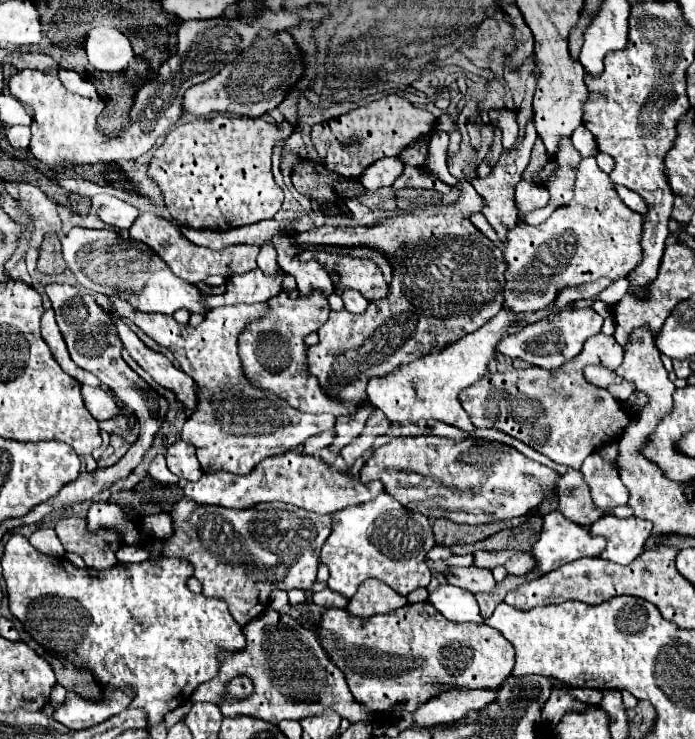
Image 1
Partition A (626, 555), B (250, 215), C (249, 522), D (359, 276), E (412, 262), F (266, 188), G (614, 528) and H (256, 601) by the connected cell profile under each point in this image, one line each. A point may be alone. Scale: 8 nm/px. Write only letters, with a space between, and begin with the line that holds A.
A G
B F
C H
D
E

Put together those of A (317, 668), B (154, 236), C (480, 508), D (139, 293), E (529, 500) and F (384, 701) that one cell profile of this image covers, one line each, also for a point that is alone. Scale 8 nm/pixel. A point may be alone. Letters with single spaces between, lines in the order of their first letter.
A
B
C E
D
F

